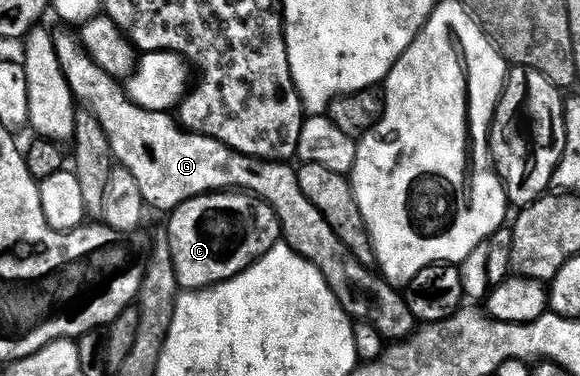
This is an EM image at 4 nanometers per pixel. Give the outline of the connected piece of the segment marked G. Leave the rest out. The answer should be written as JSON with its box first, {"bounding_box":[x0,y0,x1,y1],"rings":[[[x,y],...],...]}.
{"bounding_box":[54,32,416,343],"rings":[[[59,32],[54,42],[64,79],[68,79],[75,102],[92,114],[100,127],[104,127],[115,162],[136,179],[140,195],[144,195],[151,210],[173,211],[194,197],[219,191],[242,190],[258,197],[276,211],[276,219],[282,228],[282,241],[324,275],[332,295],[336,295],[351,319],[358,323],[371,323],[383,339],[391,337],[389,340],[394,343],[411,336],[416,320],[406,305],[405,296],[373,268],[362,265],[360,259],[356,259],[356,255],[336,239],[336,231],[328,227],[324,215],[320,215],[304,195],[293,164],[235,153],[216,139],[182,128],[169,112],[157,113],[140,107],[127,97],[115,77],[108,75],[87,55],[75,34],[73,37],[70,33]]]}

